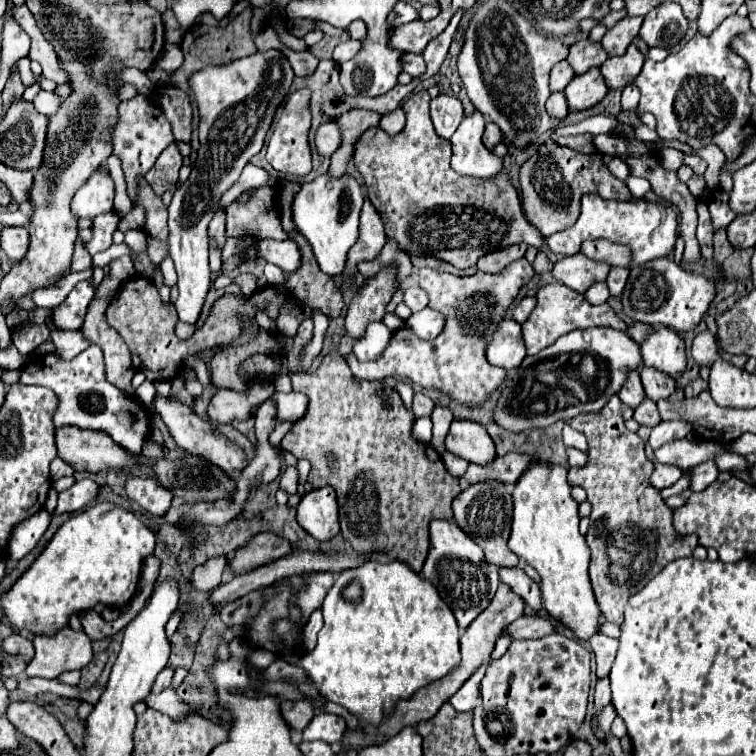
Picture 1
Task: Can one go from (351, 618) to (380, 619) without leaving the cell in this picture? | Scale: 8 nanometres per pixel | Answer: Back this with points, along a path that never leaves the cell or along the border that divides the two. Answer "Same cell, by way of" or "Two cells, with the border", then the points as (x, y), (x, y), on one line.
Same cell, by way of (365, 622)

